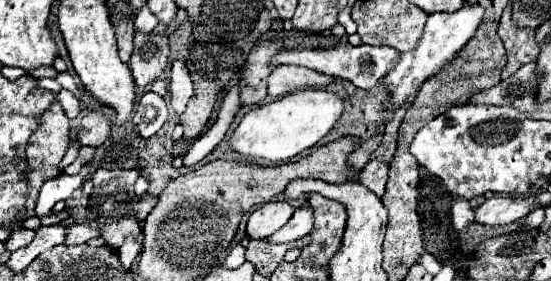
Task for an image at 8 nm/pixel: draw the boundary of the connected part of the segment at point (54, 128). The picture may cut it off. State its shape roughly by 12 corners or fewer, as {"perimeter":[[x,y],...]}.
{"perimeter":[[58,100],[28,140],[28,196],[20,222],[34,216],[40,188],[60,176],[70,120]]}

